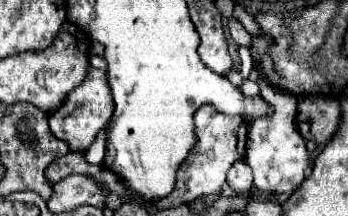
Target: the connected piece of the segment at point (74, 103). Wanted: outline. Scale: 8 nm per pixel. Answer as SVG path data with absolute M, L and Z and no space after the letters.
M89 67L85 81L67 95L65 103L53 115L49 115L49 127L57 139L69 143L71 151L85 151L95 141L97 133L109 123L111 113L113 113L113 95L109 91L107 73L105 69Z

